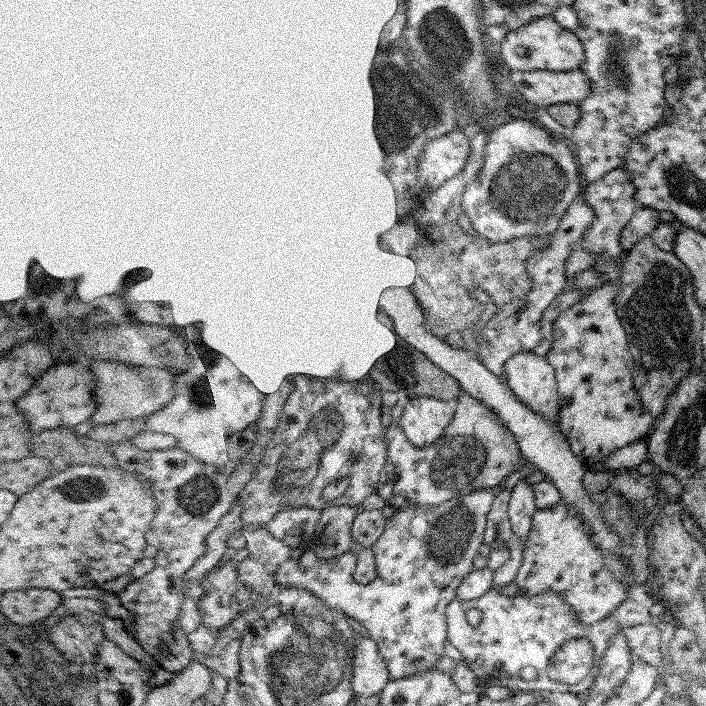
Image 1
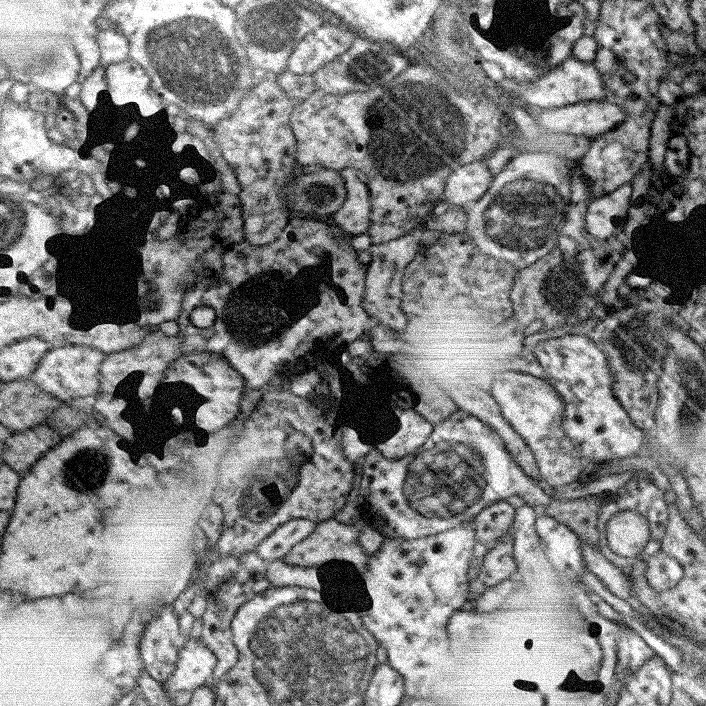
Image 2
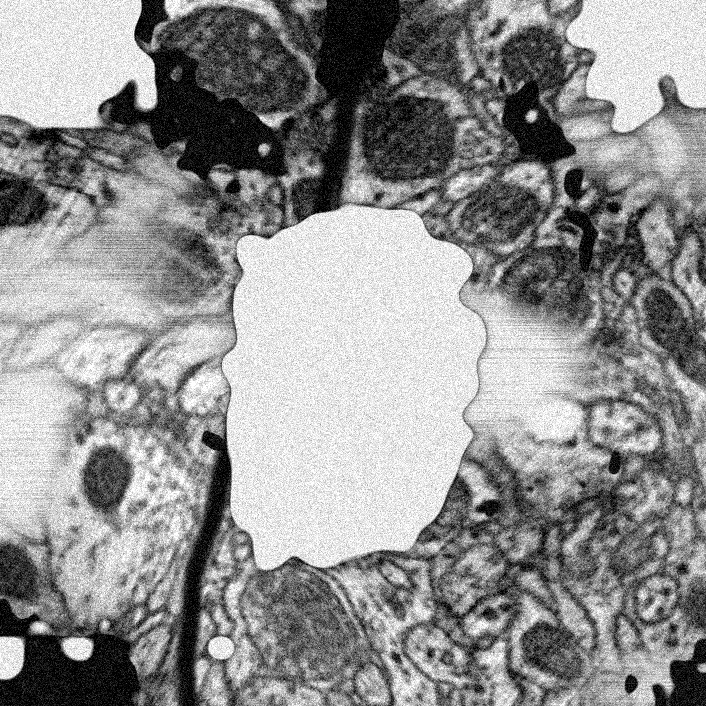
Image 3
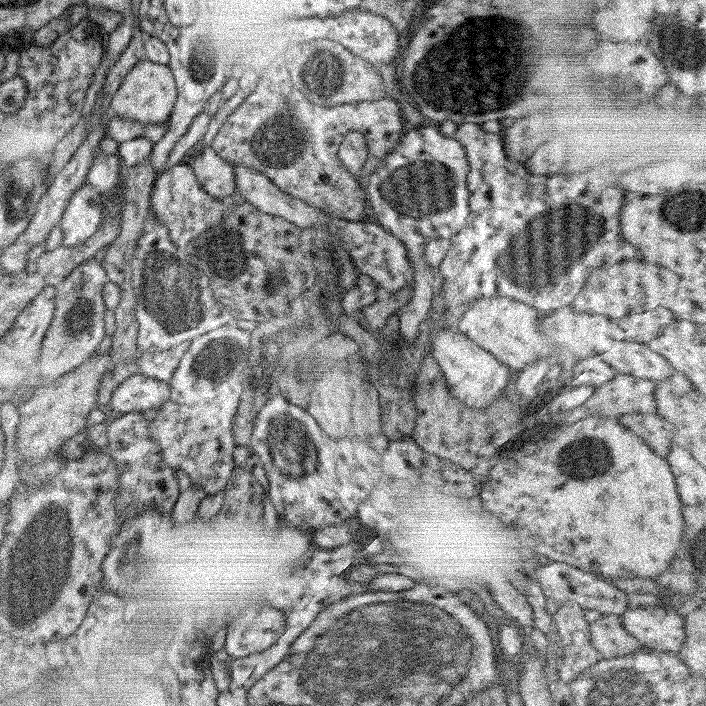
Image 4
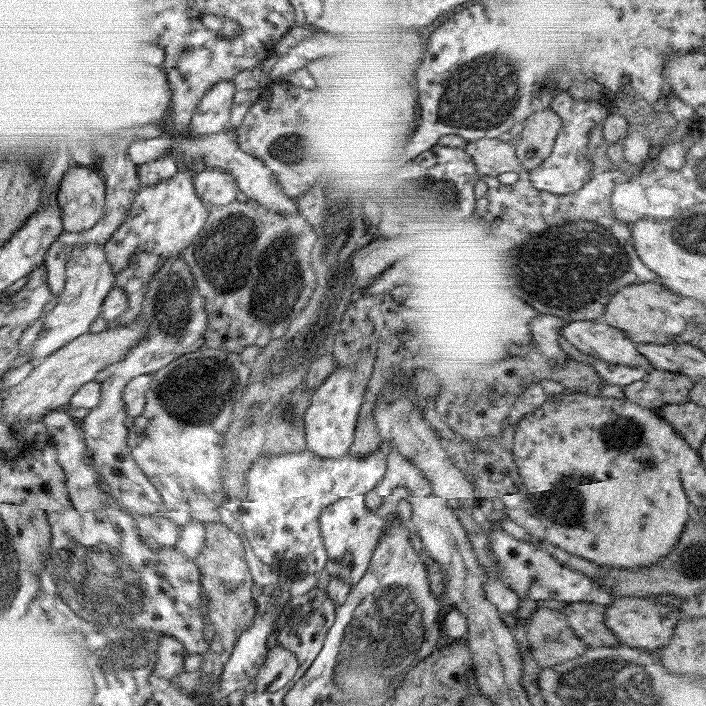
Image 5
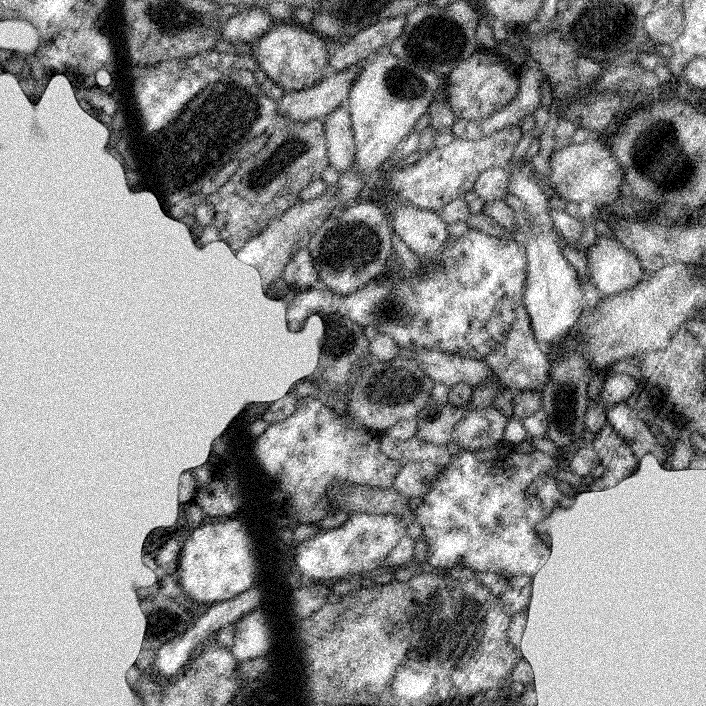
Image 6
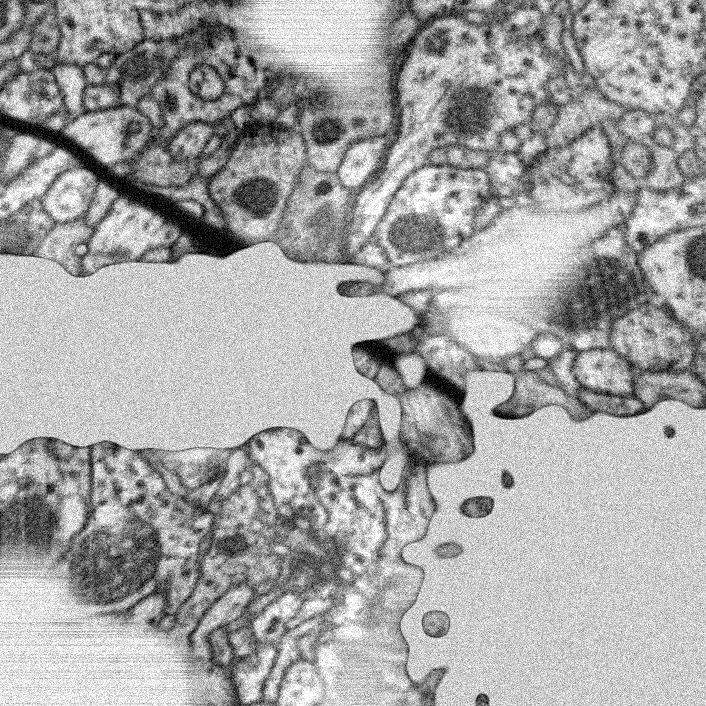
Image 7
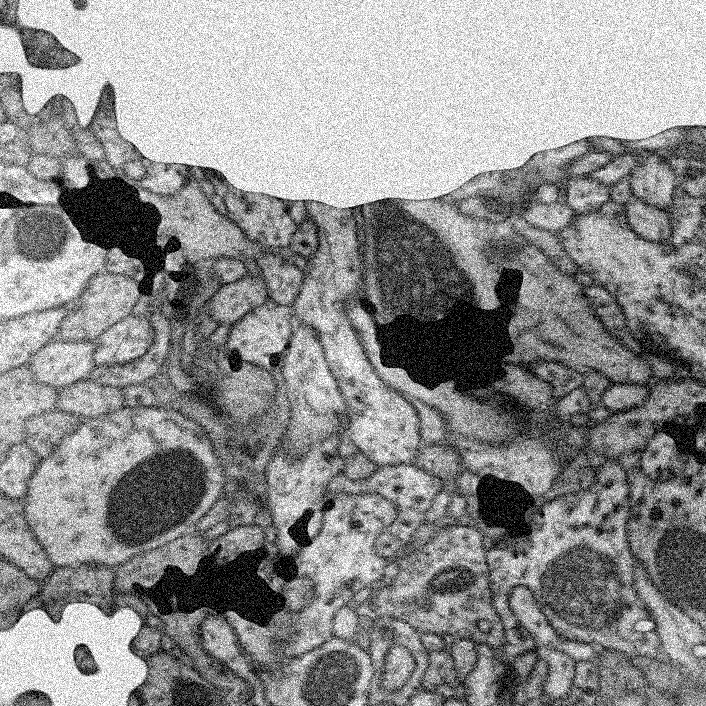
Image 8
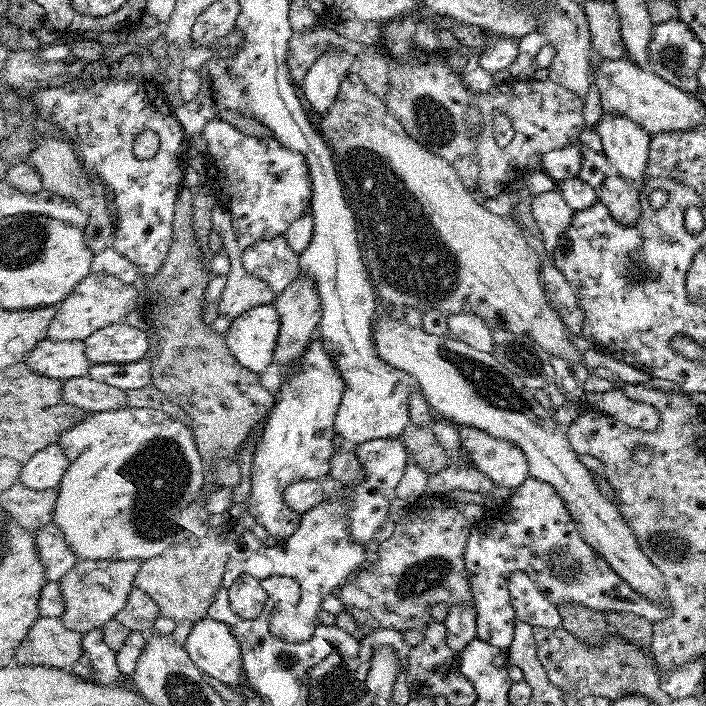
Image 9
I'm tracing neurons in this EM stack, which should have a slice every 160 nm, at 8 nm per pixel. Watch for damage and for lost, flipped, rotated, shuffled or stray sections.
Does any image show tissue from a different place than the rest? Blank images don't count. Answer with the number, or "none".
6

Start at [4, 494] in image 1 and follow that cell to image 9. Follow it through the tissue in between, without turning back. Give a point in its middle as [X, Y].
[45, 471]

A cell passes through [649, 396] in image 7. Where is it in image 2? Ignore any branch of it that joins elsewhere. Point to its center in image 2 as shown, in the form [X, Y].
[16, 361]

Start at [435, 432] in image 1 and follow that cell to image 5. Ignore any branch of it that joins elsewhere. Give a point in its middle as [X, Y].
[328, 423]

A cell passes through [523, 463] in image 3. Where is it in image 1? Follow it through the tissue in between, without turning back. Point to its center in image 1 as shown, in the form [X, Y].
[531, 376]

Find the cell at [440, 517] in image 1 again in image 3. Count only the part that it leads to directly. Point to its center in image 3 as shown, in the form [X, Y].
[382, 608]

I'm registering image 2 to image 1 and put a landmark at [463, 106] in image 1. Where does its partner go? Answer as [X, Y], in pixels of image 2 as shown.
[472, 138]

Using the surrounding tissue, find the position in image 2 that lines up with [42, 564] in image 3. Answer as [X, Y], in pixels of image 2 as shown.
[4, 522]

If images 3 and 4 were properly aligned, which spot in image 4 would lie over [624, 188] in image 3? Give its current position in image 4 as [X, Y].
[112, 195]

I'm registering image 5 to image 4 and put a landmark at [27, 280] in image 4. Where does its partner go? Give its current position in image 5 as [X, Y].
[31, 273]

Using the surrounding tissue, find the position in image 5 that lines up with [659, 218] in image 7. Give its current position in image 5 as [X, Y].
[641, 196]

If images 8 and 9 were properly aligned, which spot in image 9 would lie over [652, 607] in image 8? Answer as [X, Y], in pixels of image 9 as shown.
[633, 575]

